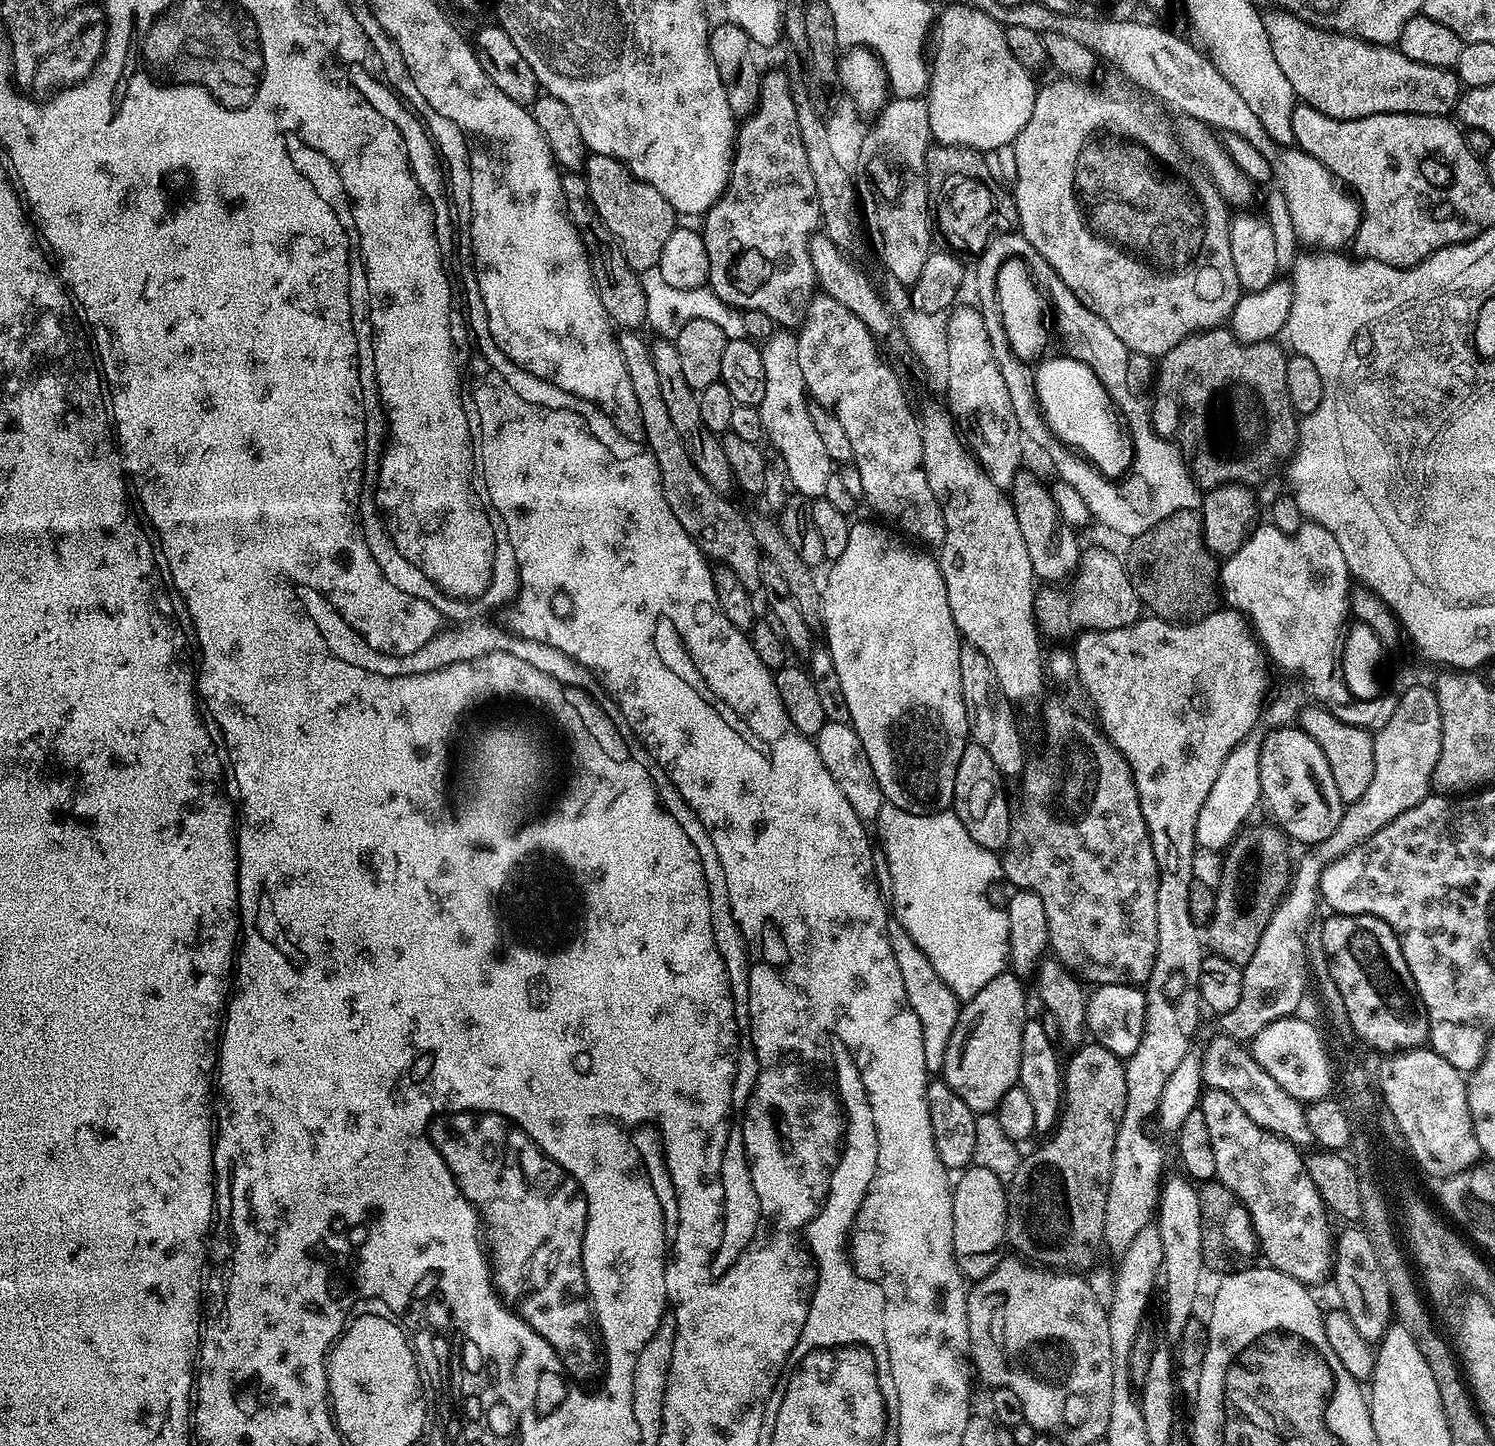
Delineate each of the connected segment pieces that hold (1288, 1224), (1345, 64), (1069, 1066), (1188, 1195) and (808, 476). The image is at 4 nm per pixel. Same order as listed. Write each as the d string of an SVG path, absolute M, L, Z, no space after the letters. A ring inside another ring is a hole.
M1205 1087L1200 1094L1199 1105L1202 1115L1206 1118L1206 1127L1210 1138L1214 1142L1214 1162L1216 1163L1216 1179L1237 1196L1244 1204L1244 1208L1248 1211L1248 1216L1252 1219L1252 1229L1256 1232L1256 1242L1262 1256L1265 1256L1267 1267L1276 1268L1282 1274L1286 1274L1290 1278L1294 1278L1298 1283L1305 1286L1313 1286L1312 1284L1320 1284L1324 1279L1331 1277L1334 1272L1334 1228L1328 1225L1330 1211L1324 1204L1318 1190L1311 1181L1310 1174L1307 1172L1305 1157L1302 1155L1301 1149L1297 1145L1292 1144L1289 1140L1284 1140L1280 1136L1275 1136L1272 1132L1267 1132L1262 1126L1258 1126L1258 1122L1254 1122L1254 1118L1250 1118L1250 1114L1246 1114L1246 1110L1242 1110L1242 1106L1238 1106L1238 1102L1234 1102L1234 1098L1230 1098L1230 1094L1226 1090L1218 1090L1217 1088Z
M1272 6L1268 10L1269 12L1263 13L1263 17L1266 38L1270 38L1270 50L1274 50L1278 67L1282 74L1286 74L1297 97L1311 108L1316 108L1335 120L1357 120L1363 116L1387 112L1409 112L1423 116L1448 116L1455 113L1456 101L1462 91L1455 71L1414 62L1392 46L1370 44L1367 40L1356 39L1355 36L1330 32L1326 28L1307 24L1293 12L1285 12L1282 8Z
M1085 1042L1075 1049L1076 1052L1069 1060L1066 1060L1066 1067L1063 1069L1064 1078L1064 1099L1060 1110L1060 1119L1057 1120L1054 1131L1050 1138L1041 1148L1036 1148L1032 1153L1021 1159L1014 1178L1006 1186L1008 1197L1008 1235L1006 1237L1009 1245L1017 1248L1021 1257L1035 1262L1040 1266L1047 1266L1052 1270L1084 1270L1092 1264L1092 1248L1101 1247L1103 1239L1104 1211L1106 1210L1107 1192L1110 1190L1111 1166L1114 1164L1115 1135L1118 1134L1119 1123L1122 1122L1122 1114L1126 1105L1126 1074L1124 1073L1125 1061L1115 1056L1110 1050L1095 1042Z
M1179 1174L1180 1176L1172 1177L1168 1182L1167 1180L1161 1185L1159 1191L1158 1213L1155 1215L1154 1222L1158 1226L1158 1230L1162 1234L1162 1262L1164 1263L1162 1269L1162 1288L1164 1284L1164 1328L1162 1324L1162 1332L1172 1339L1172 1342L1178 1342L1182 1338L1182 1330L1186 1330L1186 1322L1190 1322L1194 1318L1192 1312L1196 1308L1196 1295L1200 1292L1200 1275L1206 1272L1206 1265L1204 1263L1204 1251L1202 1250L1202 1216L1200 1214L1200 1193L1197 1185L1193 1183L1187 1175Z
M777 330L759 345L762 366L766 369L766 394L758 406L767 443L772 443L775 455L780 456L789 471L789 482L805 498L823 497L826 482L834 475L834 462L826 454L823 443L810 422L810 397L804 387L802 370L798 366L796 332Z

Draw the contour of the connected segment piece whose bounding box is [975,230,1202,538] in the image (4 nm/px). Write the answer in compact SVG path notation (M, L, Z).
M1013 230L993 236L983 252L979 253L977 260L980 261L976 264L977 301L975 300L975 303L982 314L982 322L986 322L986 334L990 338L994 358L998 362L998 370L1002 370L1002 378L1006 378L1006 390L1010 390L1010 402L1014 405L1014 415L1020 416L1018 426L1021 432L1032 432L1032 436L1040 440L1036 448L1045 457L1052 452L1046 458L1049 465L1056 460L1056 463L1050 466L1051 471L1060 475L1059 483L1074 486L1074 490L1078 490L1082 502L1086 502L1091 519L1101 520L1110 531L1117 532L1120 536L1136 537L1154 526L1163 516L1184 509L1199 509L1202 504L1202 489L1190 471L1189 461L1172 445L1172 442L1155 432L1149 420L1149 413L1144 408L1140 409L1140 404L1135 400L1132 388L1128 385L1132 354L1127 346L1120 338L1117 338L1110 326L1106 326L1106 322L1102 322L1102 318L1098 318L1098 314L1082 306L1082 302L1078 302L1073 292L1066 293L1061 289L1059 290L1060 305L1054 308L1056 324L1060 327L1061 334L1068 339L1069 350L1067 351L1074 354L1077 360L1097 375L1117 411L1123 417L1128 416L1126 424L1127 427L1128 424L1132 427L1130 437L1135 448L1131 469L1127 475L1117 480L1106 477L1088 460L1080 464L1080 461L1085 458L1083 455L1072 460L1076 452L1059 437L1048 440L1051 429L1044 432L1045 426L1048 425L1047 421L1040 424L1040 420L1036 420L1036 411L1041 409L1040 404L1038 401L1032 404L1033 398L1036 397L1033 369L1016 357L1009 348L1008 340L1004 335L1003 318L1000 317L999 302L996 298L996 275L1000 265L1012 257L1020 257L1031 267L1036 268L1040 266L1035 258L1036 254L1037 251L1034 250L1034 246L1030 246L1027 238L1019 231Z

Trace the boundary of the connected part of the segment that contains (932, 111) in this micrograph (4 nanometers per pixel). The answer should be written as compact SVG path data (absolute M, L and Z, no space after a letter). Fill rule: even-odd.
M957 2L937 17L933 32L934 54L930 56L926 93L927 117L937 143L956 144L980 152L994 152L1002 145L1015 143L1016 136L1030 120L1038 91L1031 71L1018 62L1006 43L1004 26L984 11Z

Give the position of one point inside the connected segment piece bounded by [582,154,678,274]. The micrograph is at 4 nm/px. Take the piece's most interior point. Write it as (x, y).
(641, 220)

